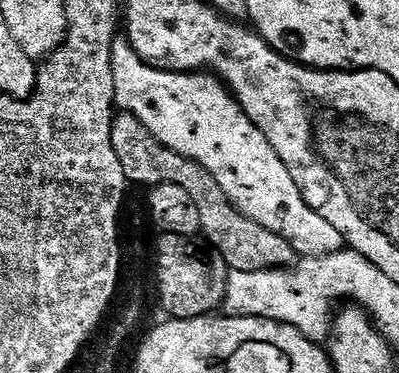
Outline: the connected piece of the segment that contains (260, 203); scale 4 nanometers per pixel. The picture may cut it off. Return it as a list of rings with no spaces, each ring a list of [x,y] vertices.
[[[125,36],[114,39],[112,76],[115,107],[136,116],[148,132],[152,132],[168,149],[203,166],[220,184],[220,188],[224,188],[224,194],[241,214],[288,240],[299,255],[318,260],[321,254],[322,257],[329,256],[343,249],[344,240],[340,232],[336,232],[336,228],[332,228],[332,224],[328,224],[328,220],[324,220],[324,216],[316,213],[304,200],[300,188],[296,188],[296,180],[292,180],[292,172],[288,172],[284,160],[276,156],[276,148],[268,144],[264,132],[260,132],[257,124],[242,111],[241,104],[226,89],[226,83],[221,78],[209,72],[162,70],[158,66],[150,66],[136,53],[130,39]]]

